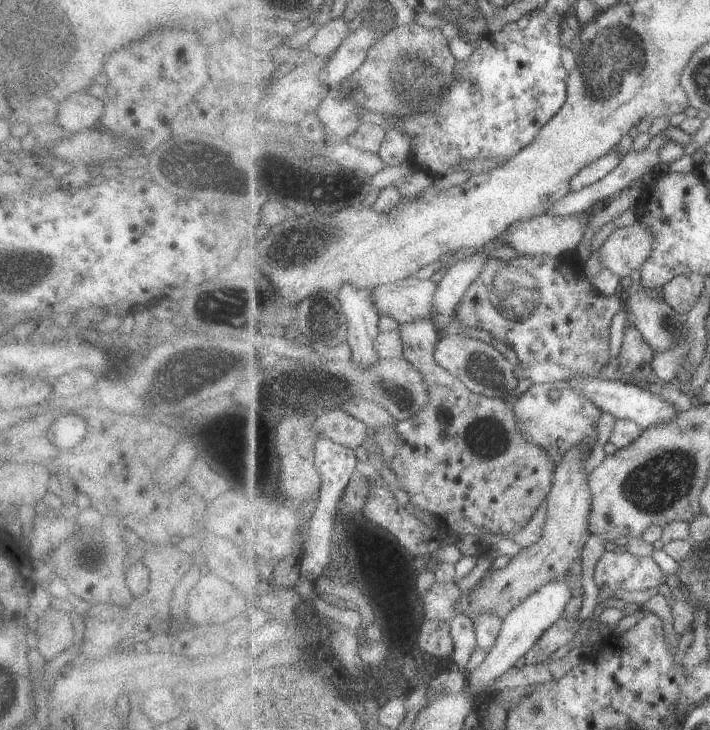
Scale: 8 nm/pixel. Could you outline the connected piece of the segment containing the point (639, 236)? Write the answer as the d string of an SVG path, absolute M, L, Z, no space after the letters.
M637 220L612 232L601 249L602 263L621 279L628 278L654 254L654 244L654 230Z

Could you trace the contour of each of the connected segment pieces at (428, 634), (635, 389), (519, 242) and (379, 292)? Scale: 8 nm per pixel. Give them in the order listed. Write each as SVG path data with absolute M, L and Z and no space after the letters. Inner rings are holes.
M426 619L422 625L418 643L423 651L441 660L450 658L455 651L452 625L442 620Z
M571 378L572 386L592 398L595 402L600 404L600 408L604 408L604 412L610 412L618 419L630 419L635 420L638 424L642 425L645 429L656 424L664 424L664 422L670 422L674 420L678 414L682 414L684 410L678 410L674 404L666 402L662 396L658 394L652 394L640 386L634 386L628 382L617 380L588 380L588 378Z
M544 213L530 220L520 220L506 228L498 240L504 240L506 246L512 247L518 253L523 255L550 254L550 256L567 255L573 252L577 246L580 246L584 234L590 228L591 220L582 220L582 218L569 217L561 218L560 216L550 216Z
M414 276L376 287L372 298L382 316L390 315L401 324L412 324L434 318L438 312L434 298L440 290L441 285L434 280Z

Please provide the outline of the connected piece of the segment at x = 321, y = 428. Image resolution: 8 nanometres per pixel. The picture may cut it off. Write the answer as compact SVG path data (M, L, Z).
M343 408L324 410L316 420L316 428L320 437L330 438L353 449L362 446L372 432L364 420L348 414Z

